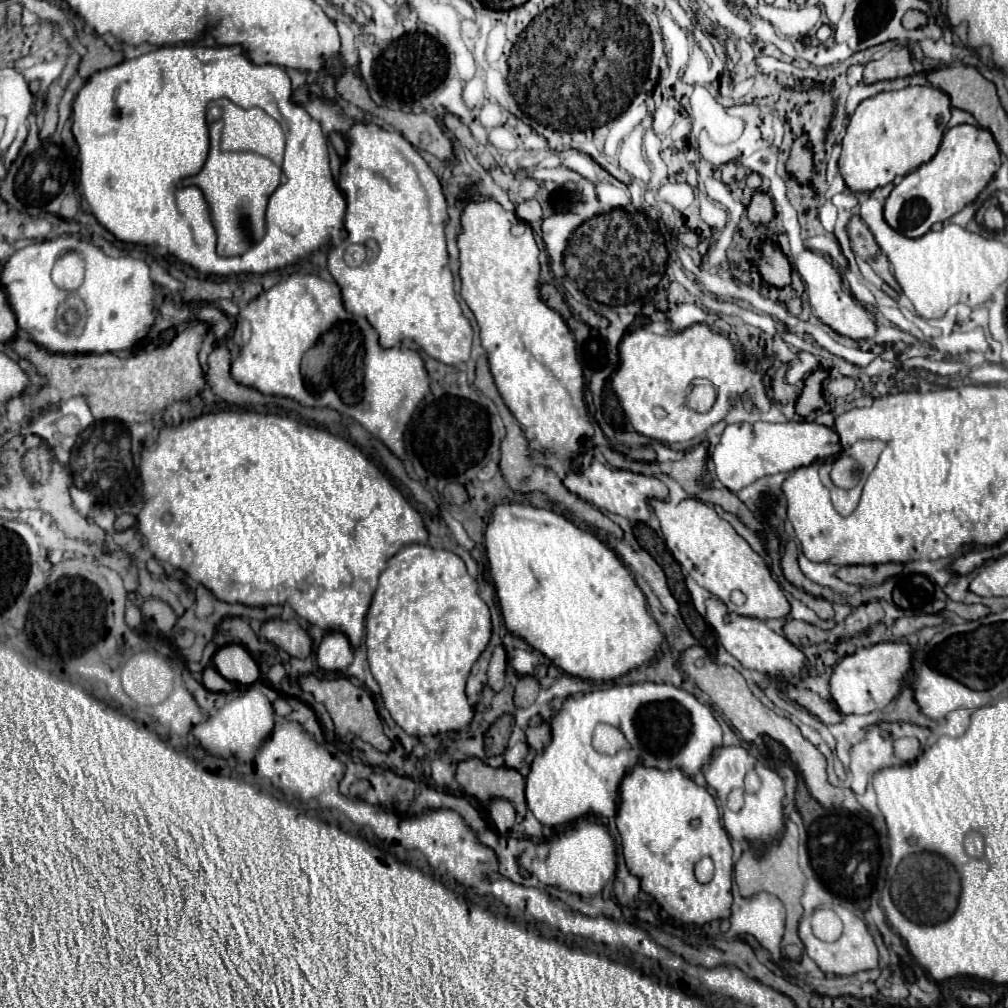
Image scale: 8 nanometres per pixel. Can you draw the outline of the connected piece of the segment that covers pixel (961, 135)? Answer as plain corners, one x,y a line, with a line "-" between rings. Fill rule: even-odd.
975,126
949,128
941,140
937,154
917,170
903,176
885,202
887,224
907,238
925,236
935,224
949,220
953,214
969,206
979,192
993,180
1001,166
997,142
989,130

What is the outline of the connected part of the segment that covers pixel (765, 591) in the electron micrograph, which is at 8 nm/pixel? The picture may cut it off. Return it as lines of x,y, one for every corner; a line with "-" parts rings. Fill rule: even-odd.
649,498
649,506
657,514
665,544
671,550
673,558
681,564
683,572
693,576
699,586
721,598
731,612
759,620
787,616
789,602
779,584
771,578
771,572
765,566
763,558
755,554
751,546
731,528
731,524
719,518
711,506
693,498
681,500
679,504
-
735,590
743,592
747,598
739,608
731,602
731,592

